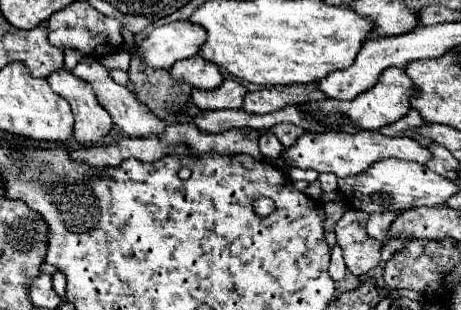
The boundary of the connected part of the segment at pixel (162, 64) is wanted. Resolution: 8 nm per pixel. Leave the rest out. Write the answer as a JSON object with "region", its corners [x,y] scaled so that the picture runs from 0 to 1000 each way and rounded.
{"region":[[[384,65],[336,90],[302,148],[306,187],[332,219],[371,219],[384,194],[423,181],[449,129],[445,90]]]}

